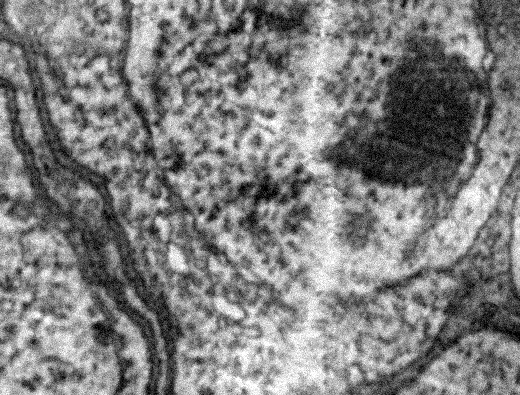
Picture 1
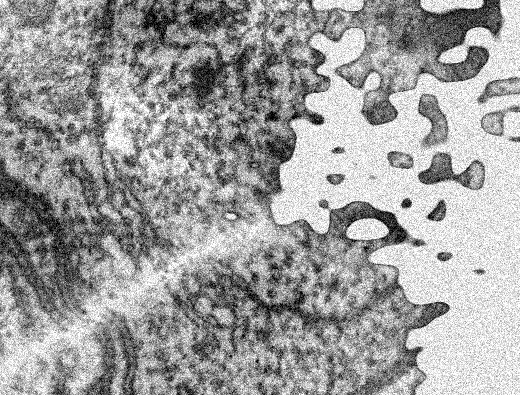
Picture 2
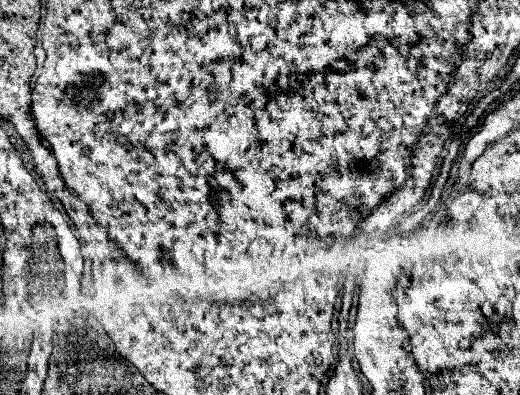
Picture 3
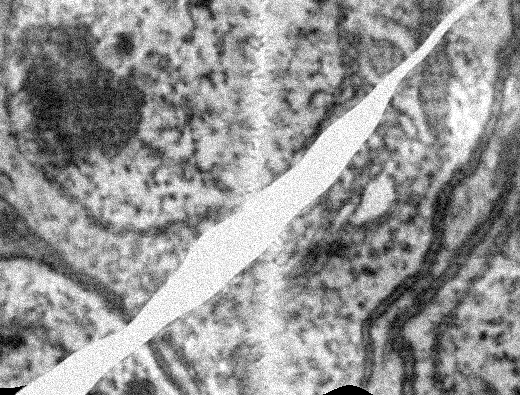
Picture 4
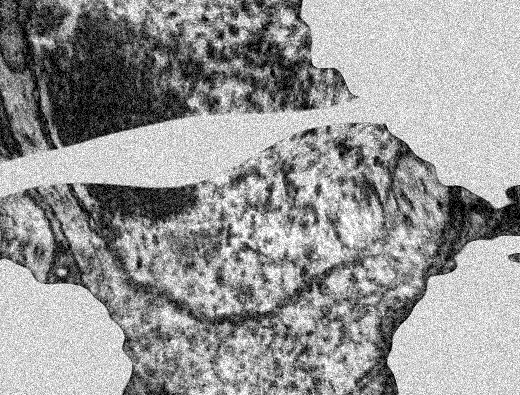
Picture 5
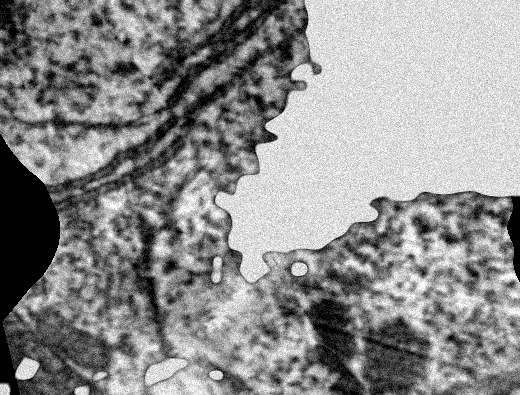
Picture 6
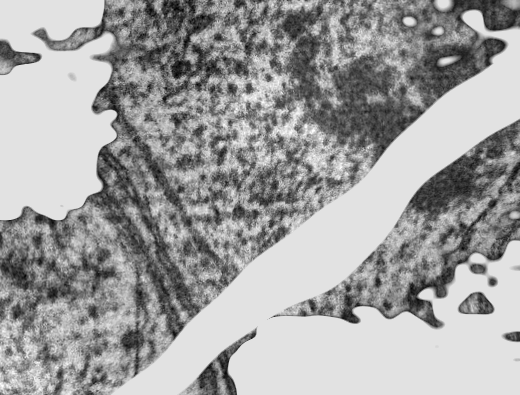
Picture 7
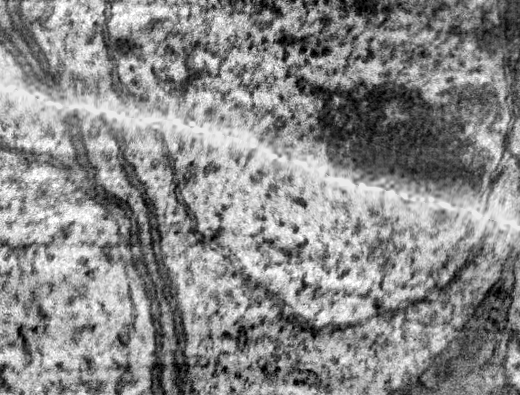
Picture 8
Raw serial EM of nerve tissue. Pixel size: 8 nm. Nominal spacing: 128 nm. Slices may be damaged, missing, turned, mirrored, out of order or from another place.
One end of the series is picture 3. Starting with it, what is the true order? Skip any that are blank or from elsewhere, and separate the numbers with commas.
3, 6, 7, 8, 5, 1, 2, 4

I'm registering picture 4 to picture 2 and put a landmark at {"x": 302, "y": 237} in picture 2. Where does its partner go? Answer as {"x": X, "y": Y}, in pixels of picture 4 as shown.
{"x": 162, "y": 158}

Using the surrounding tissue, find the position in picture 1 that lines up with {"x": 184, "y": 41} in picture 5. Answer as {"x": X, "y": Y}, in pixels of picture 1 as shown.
{"x": 341, "y": 67}

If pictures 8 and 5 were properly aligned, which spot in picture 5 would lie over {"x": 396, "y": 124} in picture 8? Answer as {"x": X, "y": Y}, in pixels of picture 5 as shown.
{"x": 130, "y": 66}

